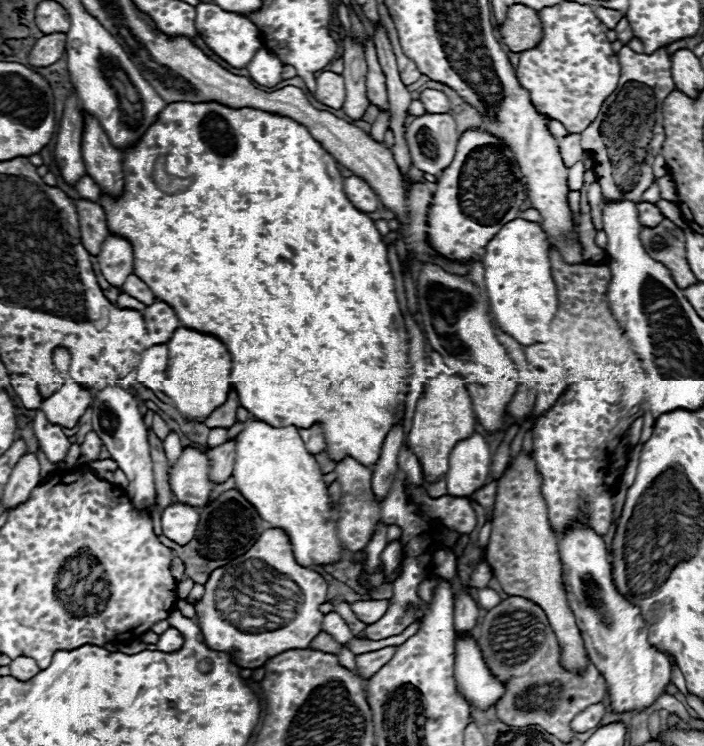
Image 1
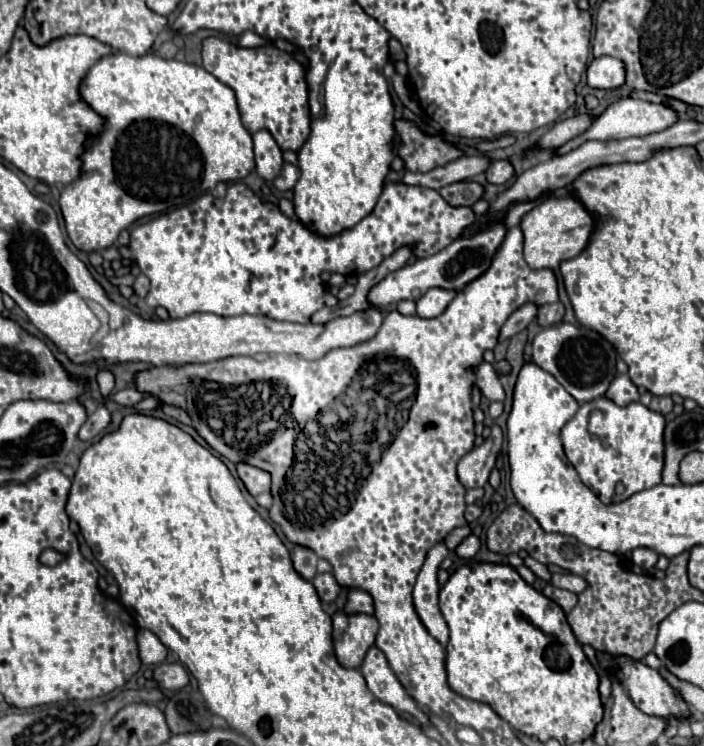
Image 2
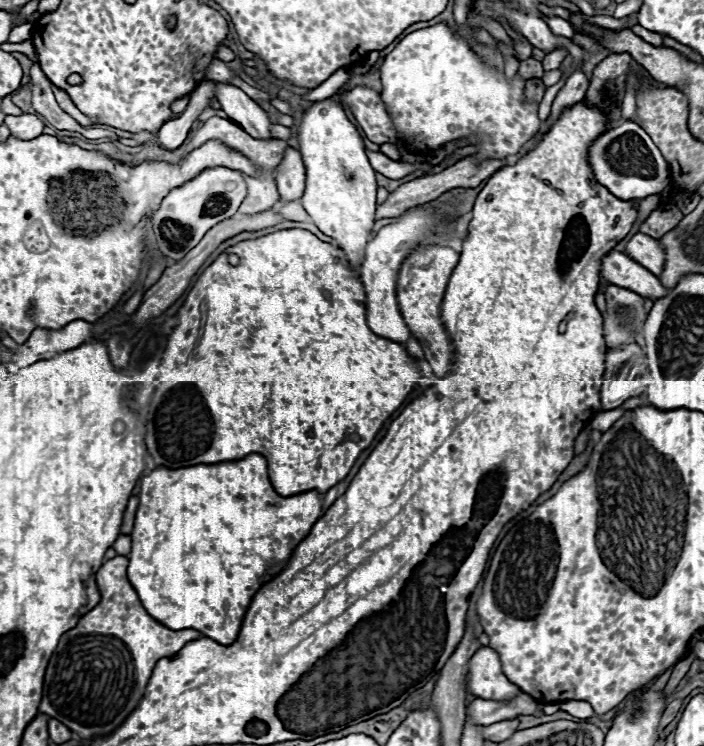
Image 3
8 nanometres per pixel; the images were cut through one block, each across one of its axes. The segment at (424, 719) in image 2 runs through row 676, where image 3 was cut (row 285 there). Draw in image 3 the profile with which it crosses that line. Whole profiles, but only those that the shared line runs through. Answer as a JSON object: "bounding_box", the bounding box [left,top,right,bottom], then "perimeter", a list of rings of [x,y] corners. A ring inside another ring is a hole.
{"bounding_box":[360,204,468,344],"perimeter":[[[440,204],[430,208],[422,208],[422,206],[408,208],[396,218],[396,222],[380,228],[380,232],[366,244],[364,262],[360,266],[360,278],[366,288],[366,318],[372,332],[402,344],[408,340],[410,330],[402,318],[398,298],[396,298],[396,280],[398,280],[400,266],[410,256],[410,252],[418,246],[428,246],[428,244],[442,246],[456,238],[466,240],[468,232],[464,228],[466,228],[466,220],[458,216],[450,204],[448,204],[448,214],[440,210]]]}

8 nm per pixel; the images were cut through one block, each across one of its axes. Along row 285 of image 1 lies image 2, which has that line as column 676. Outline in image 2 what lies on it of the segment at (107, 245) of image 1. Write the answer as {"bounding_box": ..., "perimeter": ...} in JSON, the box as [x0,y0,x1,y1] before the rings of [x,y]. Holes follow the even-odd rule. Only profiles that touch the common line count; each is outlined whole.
{"bounding_box":[556,98,678,154],"perimeter":[[[622,98],[618,102],[614,102],[612,106],[608,106],[598,120],[580,136],[572,138],[570,142],[566,142],[564,146],[560,146],[556,150],[556,154],[568,154],[572,150],[576,150],[576,146],[582,146],[588,140],[620,140],[620,138],[644,138],[648,134],[656,134],[660,130],[666,130],[668,126],[678,122],[678,112],[672,110],[666,104],[652,104],[652,102],[644,102],[644,100],[634,100],[634,98]]]}

